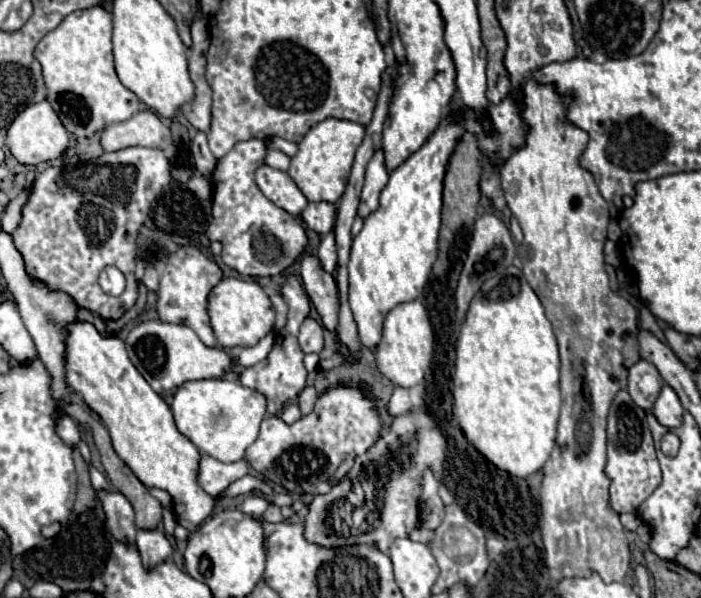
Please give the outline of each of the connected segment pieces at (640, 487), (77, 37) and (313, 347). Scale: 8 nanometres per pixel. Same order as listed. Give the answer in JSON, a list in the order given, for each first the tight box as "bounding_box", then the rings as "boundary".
[{"bounding_box":[606,388,662,514],"boundary":[[[622,388],[610,406],[608,414],[608,460],[606,460],[606,476],[610,478],[610,508],[618,514],[636,512],[636,508],[658,488],[662,474],[656,460],[654,442],[650,436],[650,428],[646,422],[646,414],[634,400],[628,396],[626,388]]]},{"bounding_box":[34,6,140,136],"boundary":[[[102,6],[76,10],[76,12],[68,14],[60,22],[58,28],[48,32],[38,42],[34,56],[42,64],[44,82],[48,86],[46,100],[56,110],[62,124],[66,128],[72,128],[72,132],[76,136],[92,136],[94,132],[102,130],[104,126],[114,124],[114,122],[124,122],[140,110],[140,100],[130,90],[126,90],[116,76],[114,58],[112,58],[112,14],[106,12]]]},{"bounding_box":[298,318,324,354],"boundary":[[[306,318],[302,322],[298,340],[300,340],[300,348],[304,352],[320,354],[320,350],[324,348],[324,328],[314,318]]]}]

